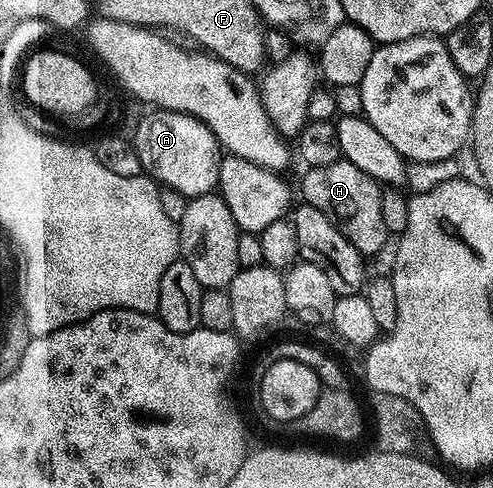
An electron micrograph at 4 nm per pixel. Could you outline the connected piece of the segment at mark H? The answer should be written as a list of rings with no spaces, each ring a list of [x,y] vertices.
[[[340,159],[337,163],[329,163],[329,167],[310,167],[303,177],[302,200],[308,205],[317,207],[329,218],[329,223],[357,247],[364,258],[371,259],[387,245],[389,234],[384,221],[381,220],[381,185],[361,167],[353,167],[353,163]]]

